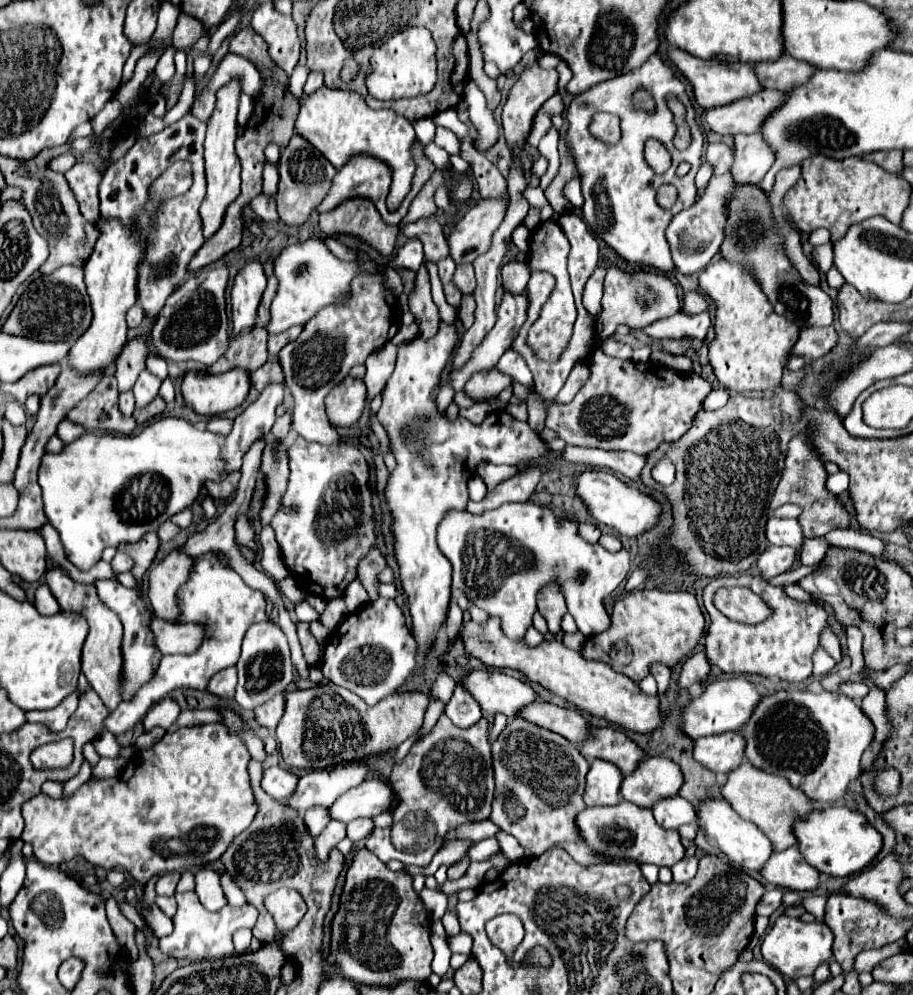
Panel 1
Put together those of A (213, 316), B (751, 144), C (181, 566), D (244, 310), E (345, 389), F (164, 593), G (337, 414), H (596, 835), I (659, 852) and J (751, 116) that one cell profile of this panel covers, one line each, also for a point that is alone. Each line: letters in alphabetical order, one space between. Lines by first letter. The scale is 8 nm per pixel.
A
B
C F
D
E G
H I
J

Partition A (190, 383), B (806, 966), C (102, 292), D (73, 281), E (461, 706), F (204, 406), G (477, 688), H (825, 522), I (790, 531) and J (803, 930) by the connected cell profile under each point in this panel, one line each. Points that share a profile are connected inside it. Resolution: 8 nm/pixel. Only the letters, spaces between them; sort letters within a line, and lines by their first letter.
A F
B J
C
D
E
G
H
I

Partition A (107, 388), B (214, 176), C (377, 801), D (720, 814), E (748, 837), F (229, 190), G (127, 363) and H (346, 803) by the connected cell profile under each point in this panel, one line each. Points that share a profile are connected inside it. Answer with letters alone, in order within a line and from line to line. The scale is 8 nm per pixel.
A
B F
C H
D E
G

